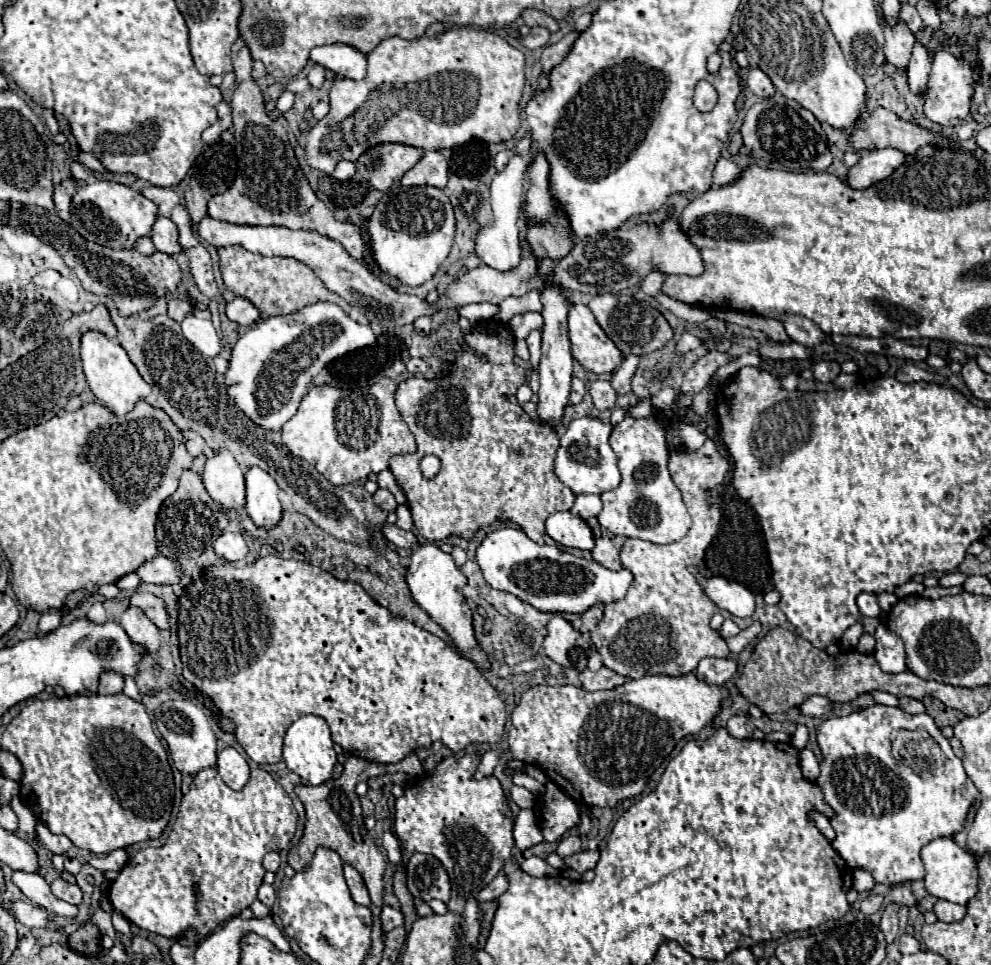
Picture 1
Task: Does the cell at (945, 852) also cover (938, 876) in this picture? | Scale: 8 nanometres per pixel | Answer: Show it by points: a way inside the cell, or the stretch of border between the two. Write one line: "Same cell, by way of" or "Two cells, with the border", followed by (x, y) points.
Same cell, by way of (942, 866)

